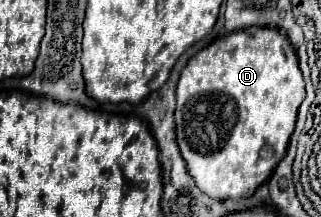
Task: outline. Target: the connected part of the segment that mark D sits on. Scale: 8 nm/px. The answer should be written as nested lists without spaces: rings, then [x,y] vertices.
[[[251,26],[219,38],[195,54],[183,68],[177,84],[175,132],[181,156],[199,190],[215,200],[241,200],[253,196],[285,156],[303,98],[305,82],[299,70],[297,52],[277,28]]]

